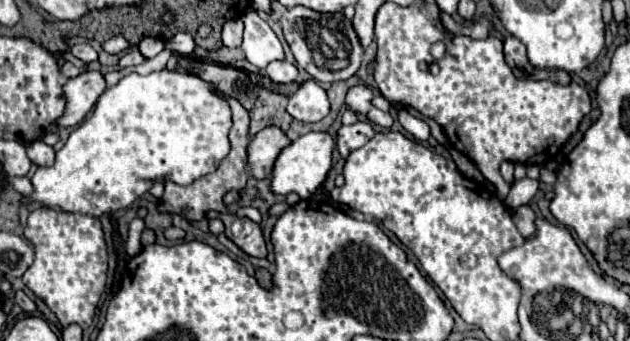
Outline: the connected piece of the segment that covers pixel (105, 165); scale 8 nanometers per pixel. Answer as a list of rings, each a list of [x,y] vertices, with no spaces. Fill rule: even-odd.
[[[161,69],[149,75],[129,73],[99,97],[93,115],[85,119],[69,135],[63,149],[57,151],[53,167],[39,167],[35,171],[31,179],[35,187],[33,199],[45,207],[57,207],[67,213],[87,213],[93,217],[125,209],[137,197],[147,193],[155,181],[191,185],[203,175],[213,173],[219,161],[229,153],[229,129],[229,101],[215,89],[213,83],[203,81],[199,75],[169,69]]]

